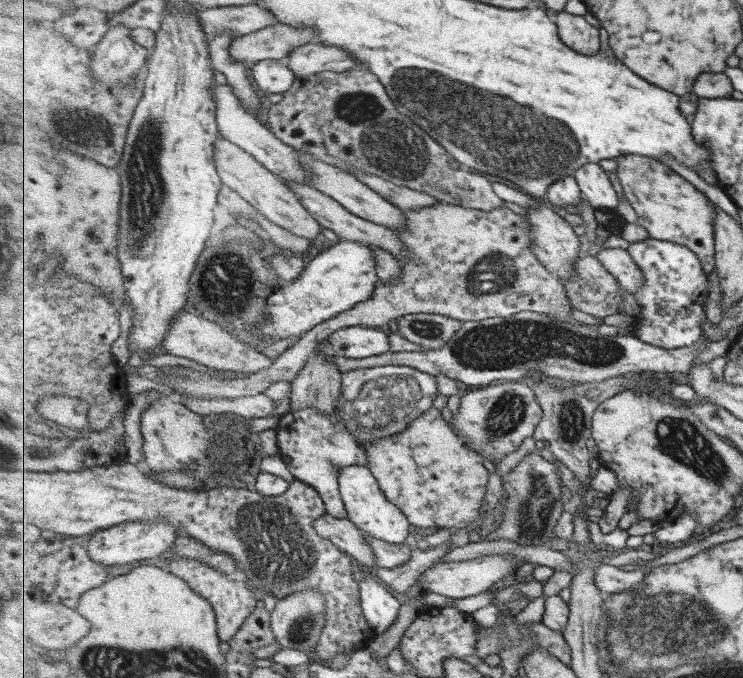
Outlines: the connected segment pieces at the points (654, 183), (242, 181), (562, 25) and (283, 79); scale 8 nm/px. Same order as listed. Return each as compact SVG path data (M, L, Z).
M623 154L615 158L615 174L638 216L636 224L649 232L649 237L687 246L703 263L705 273L716 268L717 207L689 180L657 159Z
M225 138L216 144L216 167L222 178L222 182L235 192L246 198L252 206L267 216L271 222L283 229L287 229L293 235L305 238L310 242L321 234L323 225L313 218L308 208L301 202L300 195L292 190L279 175L269 170L264 163L259 162L248 151L243 150L237 143Z
M564 10L556 17L562 41L568 44L569 48L587 55L597 54L601 50L599 29L591 26L583 16L573 15Z
M272 59L256 63L251 78L262 95L282 94L293 86L298 76L291 70L287 60Z

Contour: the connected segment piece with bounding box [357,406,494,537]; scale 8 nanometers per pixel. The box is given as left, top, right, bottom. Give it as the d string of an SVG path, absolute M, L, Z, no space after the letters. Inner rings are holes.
M433 406L416 418L403 432L380 441L370 443L368 439L357 439L366 453L367 466L376 475L380 488L392 503L406 515L413 526L421 528L465 528L472 525L472 537L483 533L490 527L494 513L484 514L481 511L481 500L485 498L490 470L484 465L485 458L476 450L464 445L448 422L443 420L441 411Z

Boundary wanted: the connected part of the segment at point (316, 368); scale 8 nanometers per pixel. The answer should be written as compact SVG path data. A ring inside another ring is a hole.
M327 342L317 346L306 367L291 382L290 410L308 407L320 410L337 422L335 404L342 397L342 372L331 358L337 358Z

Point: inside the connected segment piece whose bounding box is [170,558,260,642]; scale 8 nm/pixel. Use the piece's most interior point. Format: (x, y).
(234, 601)

